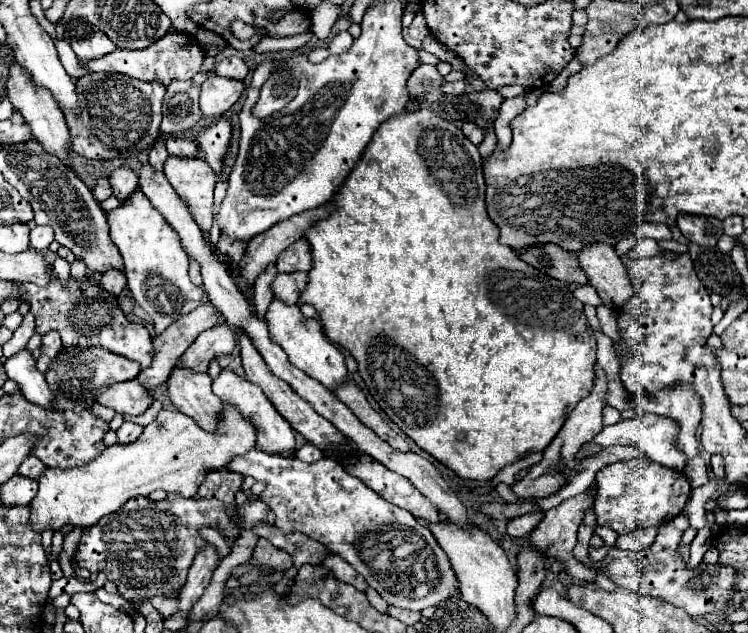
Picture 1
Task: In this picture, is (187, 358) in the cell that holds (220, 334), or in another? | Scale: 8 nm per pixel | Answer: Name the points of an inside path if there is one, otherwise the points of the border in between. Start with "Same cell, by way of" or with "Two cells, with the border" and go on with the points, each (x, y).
Same cell, by way of (204, 343)

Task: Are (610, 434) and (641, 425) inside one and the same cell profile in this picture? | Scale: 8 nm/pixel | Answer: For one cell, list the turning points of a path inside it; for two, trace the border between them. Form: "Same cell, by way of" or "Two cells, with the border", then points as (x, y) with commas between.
Same cell, by way of (625, 428)

